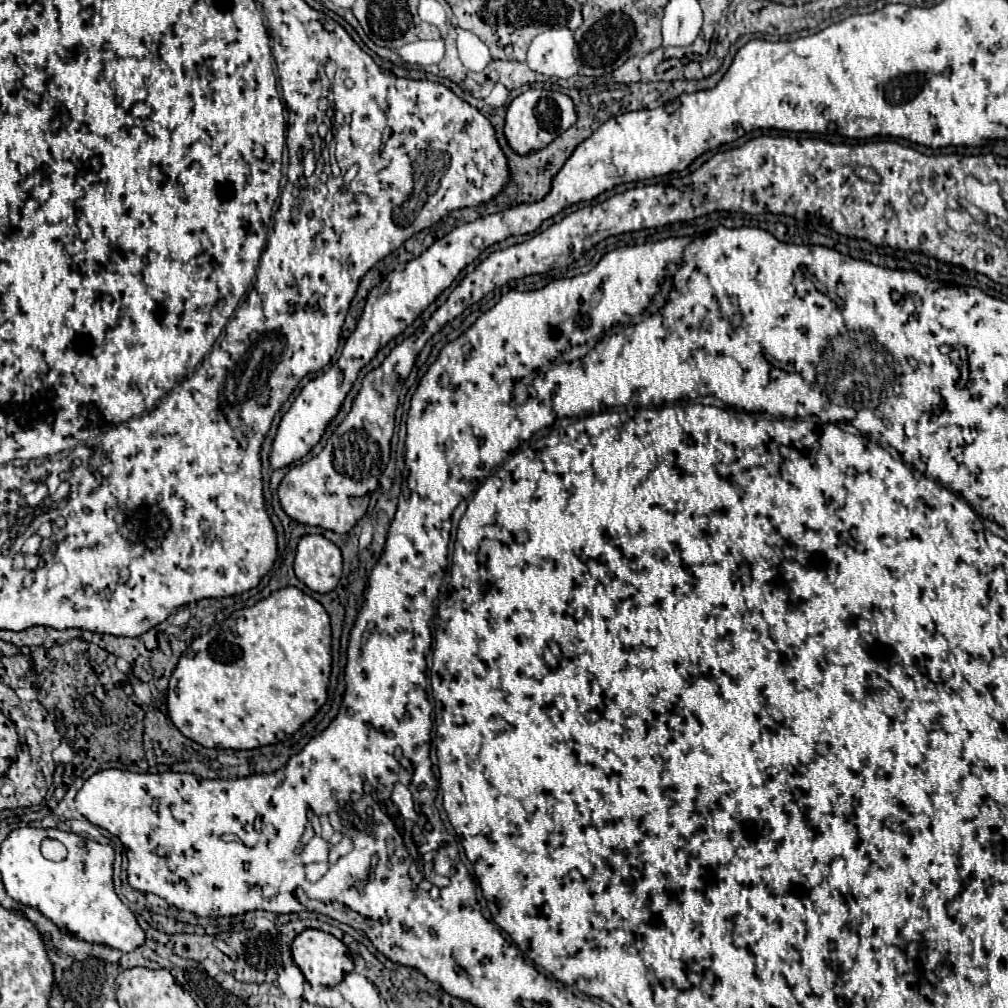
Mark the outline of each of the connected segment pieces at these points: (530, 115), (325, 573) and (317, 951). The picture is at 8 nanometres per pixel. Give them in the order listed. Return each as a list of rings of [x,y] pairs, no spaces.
[[[528,89],[526,93],[510,101],[506,111],[504,135],[508,139],[508,145],[518,155],[528,155],[530,151],[538,151],[550,145],[558,135],[562,135],[574,123],[576,123],[576,111],[568,95],[558,91],[546,91],[546,89]]]
[[[304,535],[296,549],[294,571],[310,591],[328,593],[342,575],[342,553],[322,535]]]
[[[306,929],[296,935],[292,957],[306,981],[312,985],[318,983],[334,987],[354,967],[348,947],[334,935],[320,929]]]

